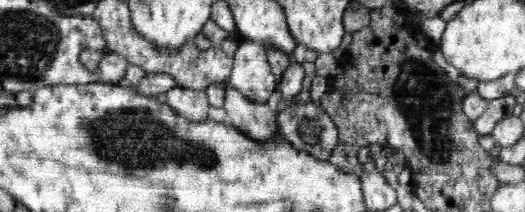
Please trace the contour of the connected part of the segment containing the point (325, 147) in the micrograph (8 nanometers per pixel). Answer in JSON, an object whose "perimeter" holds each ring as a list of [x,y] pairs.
{"perimeter":[[[310,101],[303,105],[288,106],[279,112],[277,120],[287,139],[295,144],[296,148],[305,150],[318,160],[329,161],[331,159],[332,153],[339,143],[339,128],[320,105],[317,106]]]}

